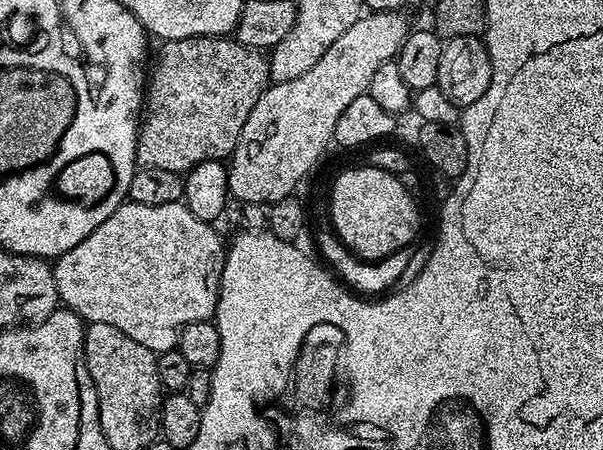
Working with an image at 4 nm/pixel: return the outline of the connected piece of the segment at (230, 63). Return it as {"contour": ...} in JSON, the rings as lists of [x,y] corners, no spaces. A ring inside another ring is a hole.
{"contour":[[[231,36],[222,37],[187,37],[177,41],[165,41],[159,46],[160,58],[156,61],[156,66],[151,66],[150,76],[146,81],[146,96],[142,106],[142,120],[138,125],[136,135],[136,164],[146,168],[161,168],[162,171],[170,171],[181,175],[187,174],[189,169],[200,165],[204,161],[224,161],[231,158],[234,147],[238,143],[238,135],[242,135],[242,127],[246,127],[246,119],[250,119],[250,111],[254,111],[254,103],[263,95],[264,90],[270,84],[268,76],[268,57],[261,50],[249,49],[246,45],[241,45],[239,41]]]}

